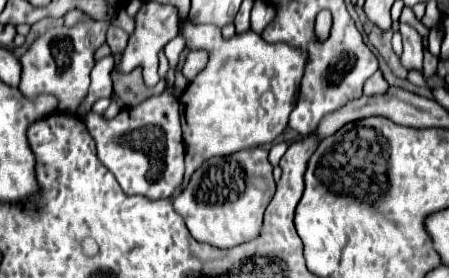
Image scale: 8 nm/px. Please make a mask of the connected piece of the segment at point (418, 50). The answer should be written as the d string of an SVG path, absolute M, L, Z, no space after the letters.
M400 24L400 34L404 40L404 52L402 52L402 66L410 70L422 72L422 38L420 34L406 24Z

